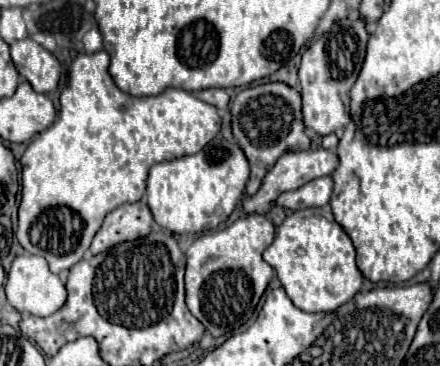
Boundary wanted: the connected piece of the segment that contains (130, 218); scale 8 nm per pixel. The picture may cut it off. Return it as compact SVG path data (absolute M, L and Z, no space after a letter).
M145 200L143 206L139 202L123 204L105 216L101 230L93 238L91 252L99 254L121 242L145 238L151 232L151 226L153 226L153 214L145 204Z

